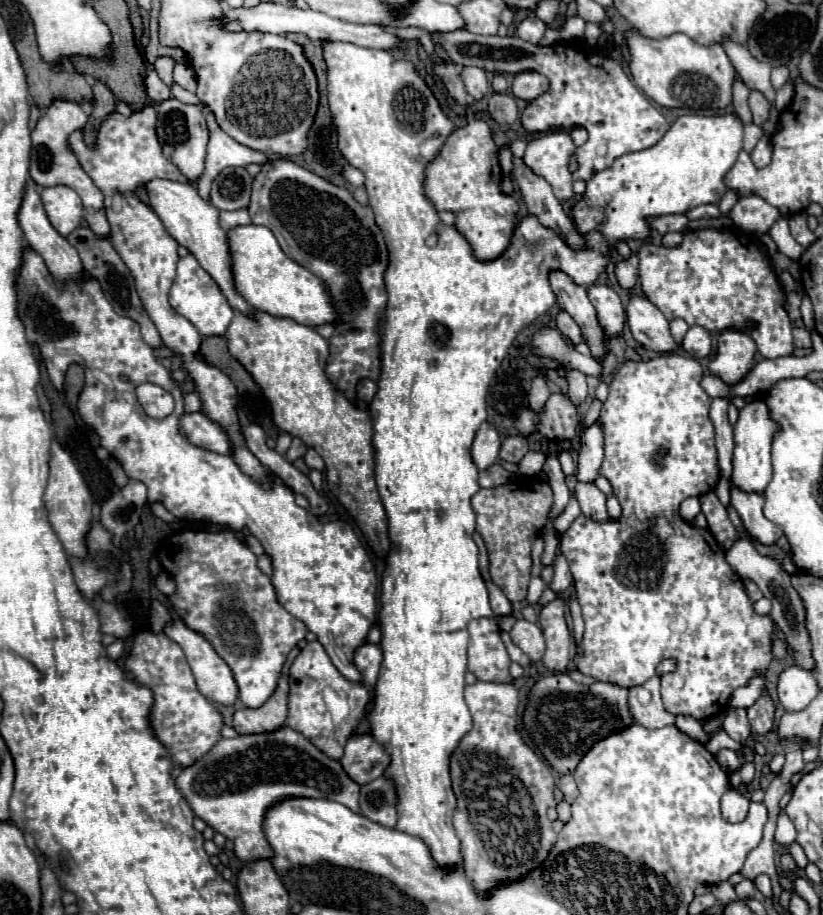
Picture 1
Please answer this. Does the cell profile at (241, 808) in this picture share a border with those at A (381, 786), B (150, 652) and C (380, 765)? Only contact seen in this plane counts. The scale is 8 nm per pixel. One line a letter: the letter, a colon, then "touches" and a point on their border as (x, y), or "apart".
A: touches (358, 798)
B: touches (202, 756)
C: touches (348, 774)

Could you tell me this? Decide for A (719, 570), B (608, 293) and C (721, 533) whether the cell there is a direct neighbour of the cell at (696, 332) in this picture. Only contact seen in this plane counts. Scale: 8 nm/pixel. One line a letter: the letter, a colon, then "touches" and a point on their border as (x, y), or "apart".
A: touches (692, 356)
B: apart
C: apart

